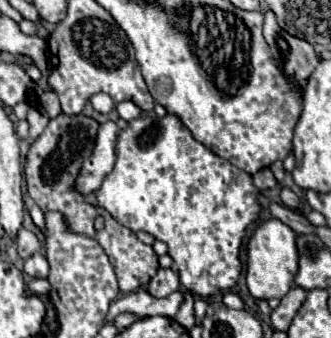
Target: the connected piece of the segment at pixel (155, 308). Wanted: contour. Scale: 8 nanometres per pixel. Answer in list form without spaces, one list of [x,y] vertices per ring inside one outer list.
[[[145,290],[131,292],[131,294],[115,300],[109,306],[109,312],[105,314],[105,322],[113,322],[117,318],[117,314],[123,314],[123,312],[133,312],[139,318],[149,318],[149,316],[173,318],[179,310],[181,300],[183,300],[181,292],[173,292],[167,298],[153,298]]]

